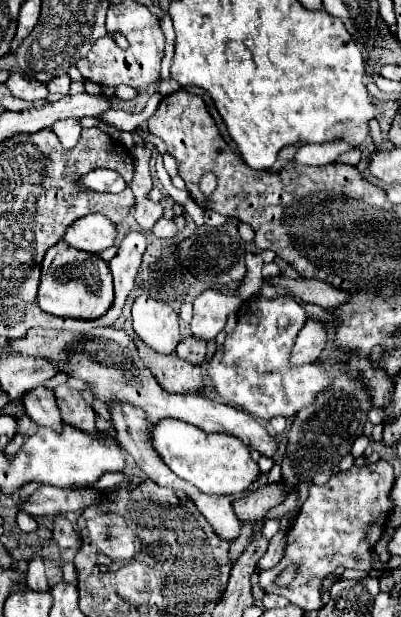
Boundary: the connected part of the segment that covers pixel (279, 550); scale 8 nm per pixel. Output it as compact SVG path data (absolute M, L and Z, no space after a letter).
M279 531L278 534L274 535L269 541L269 547L266 553L257 564L260 570L270 569L276 566L282 558L286 545L286 533L284 533L283 531Z

